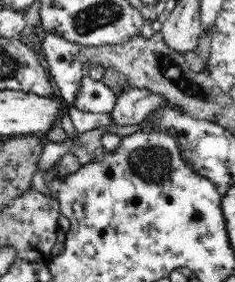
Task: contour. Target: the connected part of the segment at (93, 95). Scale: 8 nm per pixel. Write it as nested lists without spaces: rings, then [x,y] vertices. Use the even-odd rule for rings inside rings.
[[[84,66],[81,81],[81,102],[77,102],[77,109],[84,112],[110,113],[116,105],[118,97],[103,82],[95,81],[89,75],[88,66]]]

